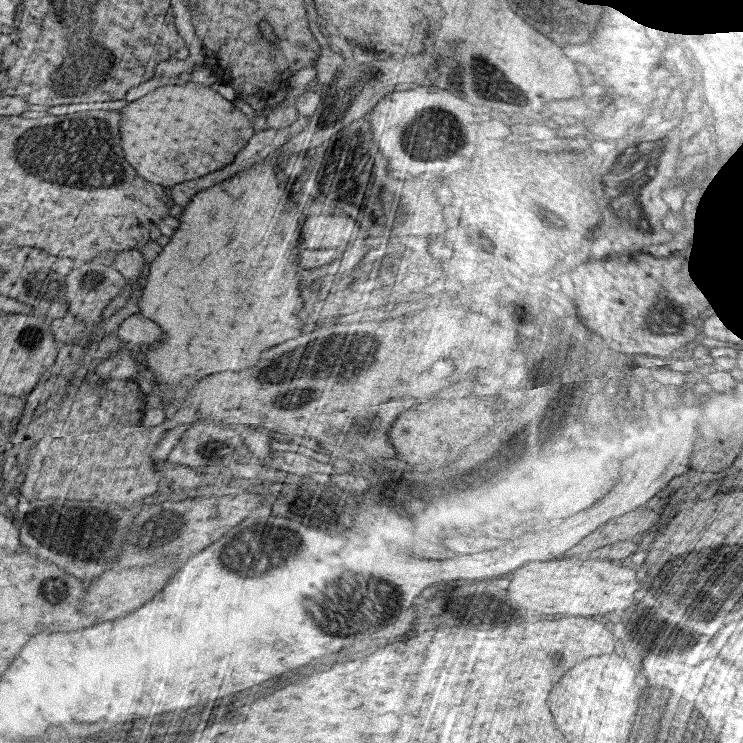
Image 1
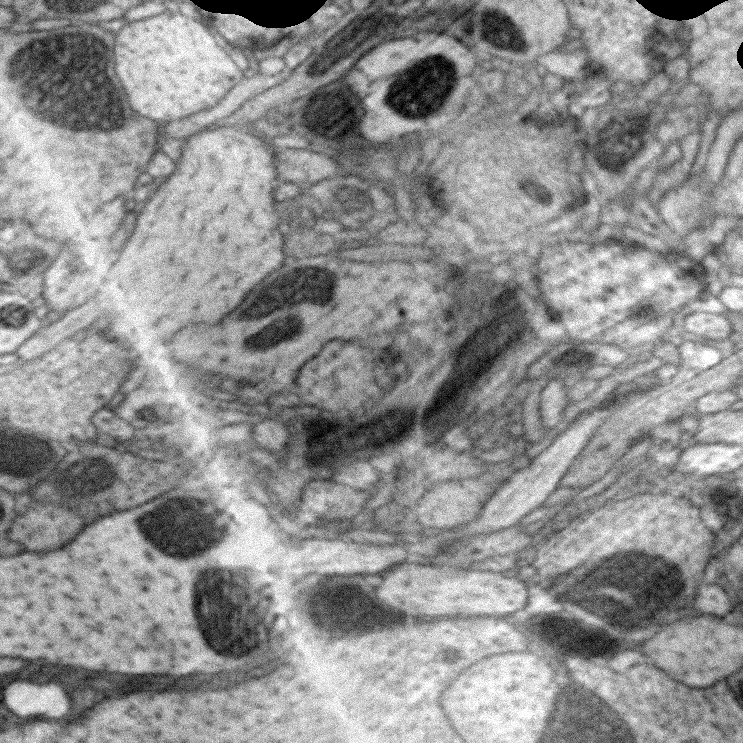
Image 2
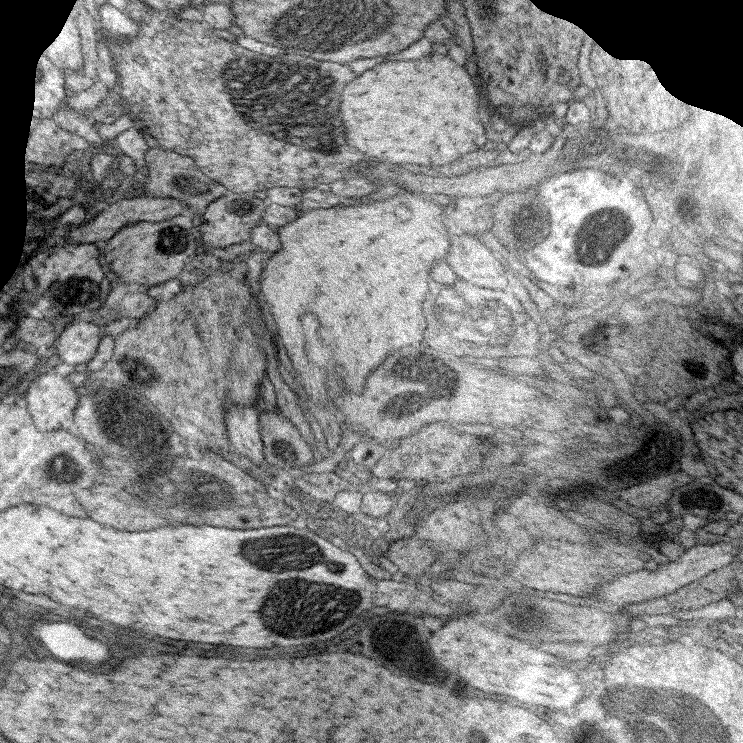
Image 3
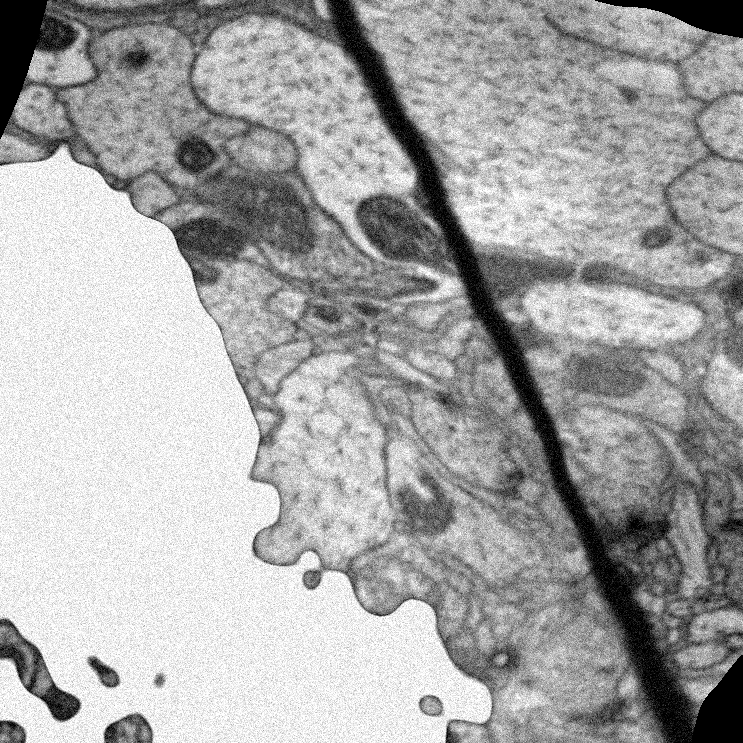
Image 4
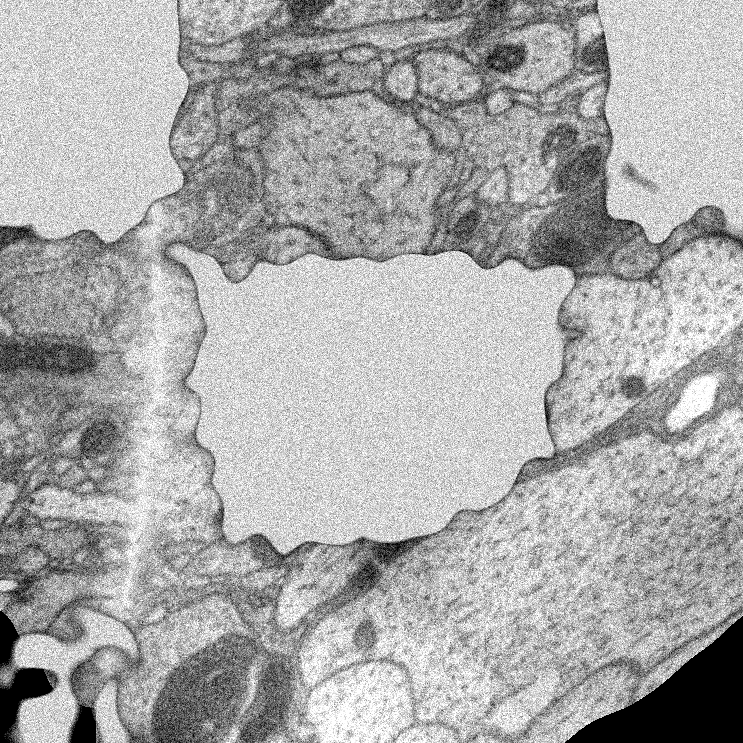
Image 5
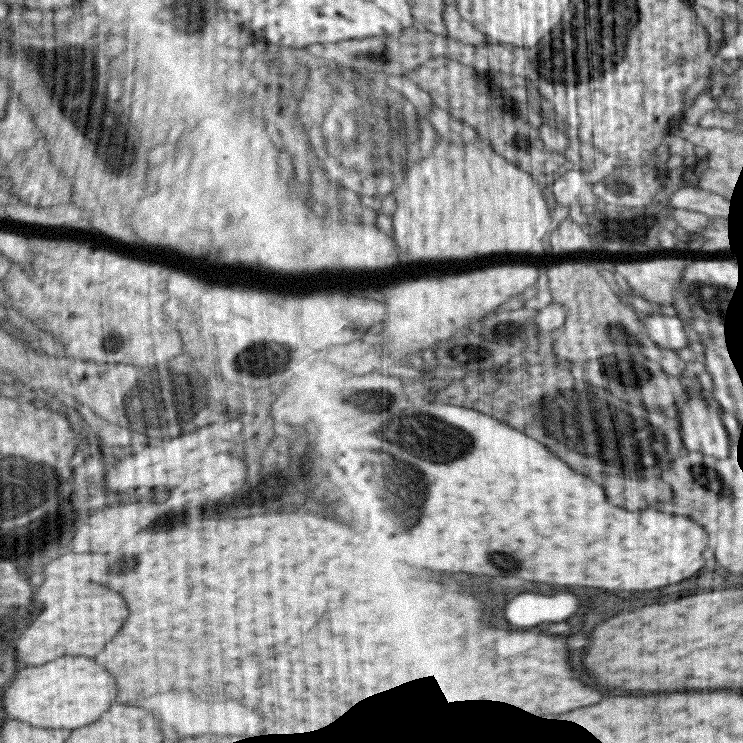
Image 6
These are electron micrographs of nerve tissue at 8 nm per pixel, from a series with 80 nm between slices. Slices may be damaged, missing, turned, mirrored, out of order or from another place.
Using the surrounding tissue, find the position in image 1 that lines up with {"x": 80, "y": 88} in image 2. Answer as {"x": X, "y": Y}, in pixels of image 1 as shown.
{"x": 83, "y": 161}

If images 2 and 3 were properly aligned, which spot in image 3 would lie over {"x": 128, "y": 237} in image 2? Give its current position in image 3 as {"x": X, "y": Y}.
{"x": 299, "y": 220}

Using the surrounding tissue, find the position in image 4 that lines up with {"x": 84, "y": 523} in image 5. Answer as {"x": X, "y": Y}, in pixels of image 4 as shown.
{"x": 714, "y": 544}

